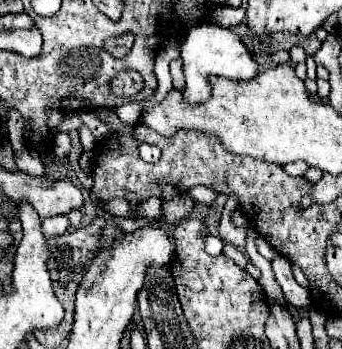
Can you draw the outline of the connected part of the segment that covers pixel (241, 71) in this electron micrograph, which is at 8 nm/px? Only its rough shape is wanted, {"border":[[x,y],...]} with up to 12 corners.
{"border":[[197,24],[181,40],[185,102],[211,96],[209,76],[251,80],[259,62],[241,38]]}

